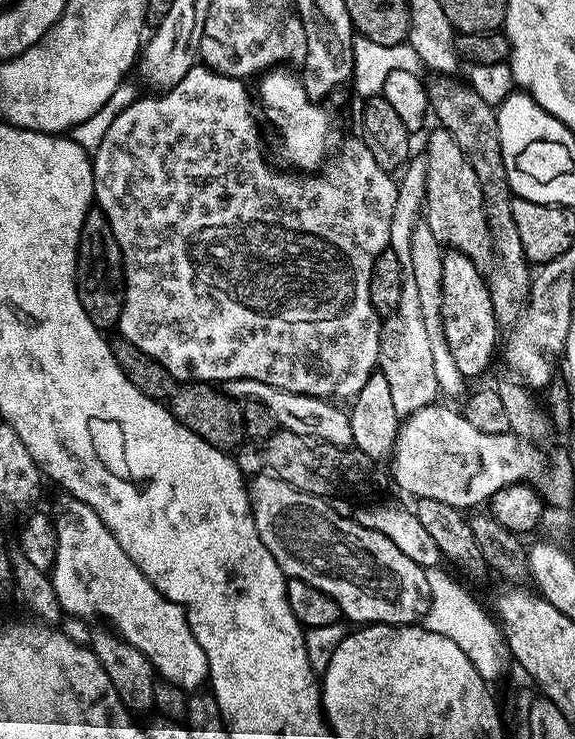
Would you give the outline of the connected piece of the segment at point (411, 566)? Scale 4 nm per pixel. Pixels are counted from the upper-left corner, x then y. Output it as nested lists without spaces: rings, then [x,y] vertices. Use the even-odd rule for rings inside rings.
[[[256,474],[251,477],[248,497],[252,500],[254,526],[258,526],[258,538],[274,554],[278,566],[285,577],[310,582],[318,590],[330,594],[338,602],[341,613],[357,625],[394,624],[412,626],[423,621],[428,614],[431,602],[430,585],[424,565],[406,558],[386,534],[373,528],[367,528],[357,522],[351,515],[343,516],[331,508],[323,496],[312,496],[308,492],[290,486],[271,474]]]

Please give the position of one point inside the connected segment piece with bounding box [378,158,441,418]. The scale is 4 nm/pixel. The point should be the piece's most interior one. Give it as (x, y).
(406, 360)

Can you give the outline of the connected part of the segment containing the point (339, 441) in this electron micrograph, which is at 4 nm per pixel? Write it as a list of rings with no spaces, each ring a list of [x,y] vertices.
[[[250,378],[241,380],[225,380],[222,384],[225,396],[237,402],[251,402],[266,406],[283,431],[305,436],[308,440],[321,444],[333,444],[339,448],[352,448],[352,422],[347,411],[331,400],[323,400],[317,396],[307,396],[297,392],[287,392],[281,388],[270,386],[266,382],[258,382]]]

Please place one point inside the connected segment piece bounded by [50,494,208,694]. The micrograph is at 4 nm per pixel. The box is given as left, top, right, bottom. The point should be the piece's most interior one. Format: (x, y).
(90, 573)

